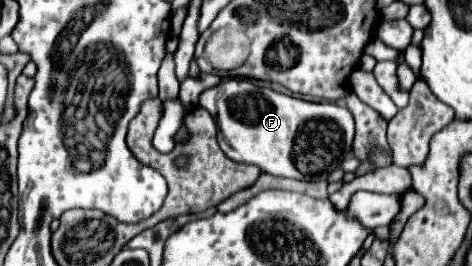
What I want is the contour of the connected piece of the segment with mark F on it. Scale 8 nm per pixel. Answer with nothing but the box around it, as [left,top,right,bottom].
[199,79,355,181]

